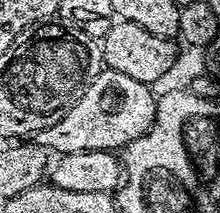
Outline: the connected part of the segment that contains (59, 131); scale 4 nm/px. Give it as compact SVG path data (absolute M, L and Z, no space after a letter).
M102 71L59 122L36 132L34 142L52 154L78 150L123 150L127 144L134 142L134 138L142 138L154 122L157 97L152 96L152 91L149 85L129 78L127 74Z

